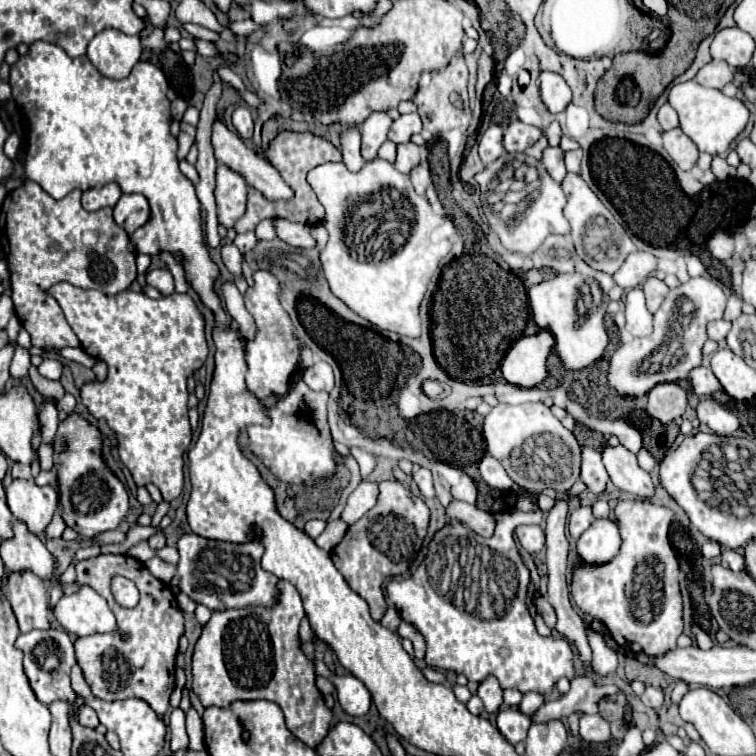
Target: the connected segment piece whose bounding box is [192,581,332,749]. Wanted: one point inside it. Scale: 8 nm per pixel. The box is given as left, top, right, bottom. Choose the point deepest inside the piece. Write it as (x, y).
(243, 654)

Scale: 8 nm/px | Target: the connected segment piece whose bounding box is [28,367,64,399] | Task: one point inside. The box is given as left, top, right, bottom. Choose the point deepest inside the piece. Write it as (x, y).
(47, 387)

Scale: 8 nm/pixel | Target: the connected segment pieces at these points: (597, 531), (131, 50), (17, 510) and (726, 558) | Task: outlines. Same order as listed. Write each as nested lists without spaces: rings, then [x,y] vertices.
[[[596,519],[576,541],[576,553],[582,563],[604,565],[610,563],[620,549],[618,527],[610,519]]]
[[[104,29],[88,43],[86,55],[100,73],[112,79],[126,77],[140,61],[142,43],[138,35],[126,35],[118,29]]]
[[[14,479],[10,487],[6,489],[6,499],[12,515],[20,521],[26,523],[26,527],[32,533],[42,533],[54,511],[56,511],[56,493],[54,489],[48,487],[38,487],[34,479],[22,481]]]
[[[724,551],[722,553],[722,561],[720,561],[724,567],[732,569],[732,571],[742,571],[746,567],[744,563],[744,555],[736,553],[736,551]]]

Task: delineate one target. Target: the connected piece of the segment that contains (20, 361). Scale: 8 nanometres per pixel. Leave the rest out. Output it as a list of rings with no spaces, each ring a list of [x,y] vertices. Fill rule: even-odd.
[[[18,345],[14,359],[12,359],[12,365],[10,365],[10,375],[14,379],[22,379],[22,377],[26,377],[28,369],[30,369],[30,351]]]

